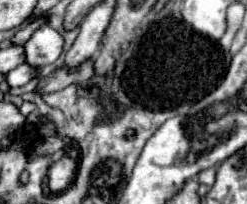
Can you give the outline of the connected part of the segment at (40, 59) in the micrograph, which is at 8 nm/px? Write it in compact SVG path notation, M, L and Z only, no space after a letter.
M41 26L23 44L23 48L25 48L25 62L31 68L43 68L61 56L63 36L51 26Z

